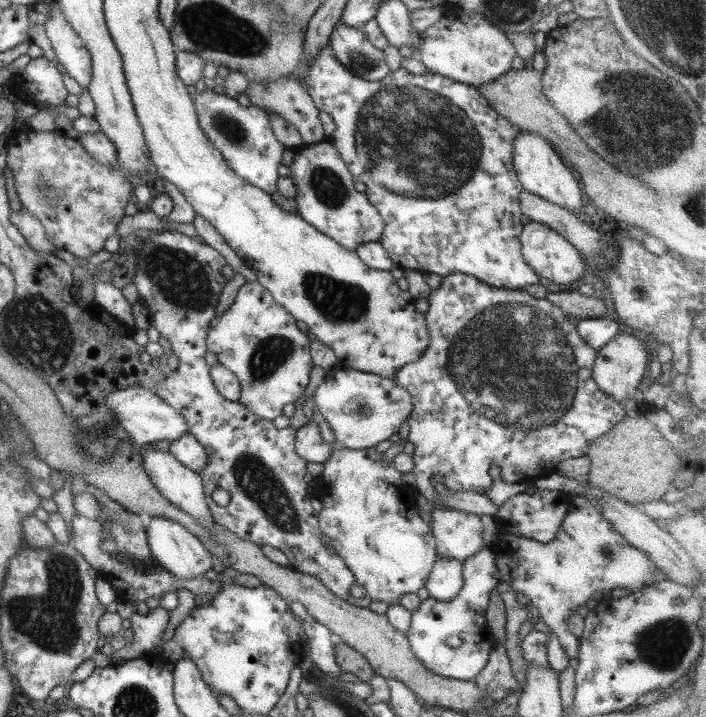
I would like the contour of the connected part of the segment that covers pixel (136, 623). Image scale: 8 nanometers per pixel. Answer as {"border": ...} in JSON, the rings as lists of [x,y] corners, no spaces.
{"border":[[[158,606],[148,609],[147,614],[144,615],[133,613],[128,619],[133,631],[133,639],[122,649],[111,654],[111,665],[114,665],[114,662],[123,662],[139,656],[151,656],[151,651],[161,642],[163,630],[167,628],[169,612]]]}

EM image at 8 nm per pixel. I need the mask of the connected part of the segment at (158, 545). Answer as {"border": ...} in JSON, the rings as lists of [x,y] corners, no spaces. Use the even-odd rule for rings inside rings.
{"border":[[[149,517],[149,525],[145,528],[147,546],[155,562],[166,571],[180,579],[190,579],[201,573],[210,572],[211,556],[203,544],[195,538],[184,526],[167,517]]]}

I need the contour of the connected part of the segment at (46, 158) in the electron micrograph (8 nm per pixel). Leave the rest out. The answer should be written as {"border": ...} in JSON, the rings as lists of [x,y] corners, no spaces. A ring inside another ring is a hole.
{"border":[[[23,130],[9,139],[6,153],[6,165],[13,172],[14,187],[22,208],[43,225],[47,238],[56,250],[65,250],[77,258],[86,259],[104,250],[105,240],[116,232],[116,226],[124,216],[125,206],[133,200],[131,184],[121,169],[99,164],[75,138],[58,131],[34,133]]]}

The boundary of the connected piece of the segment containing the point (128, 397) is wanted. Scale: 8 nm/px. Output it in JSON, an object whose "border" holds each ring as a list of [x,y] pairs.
{"border":[[[131,386],[125,390],[116,390],[107,396],[107,406],[111,410],[111,416],[119,424],[119,428],[127,432],[127,436],[136,448],[161,443],[162,440],[171,443],[188,434],[187,422],[179,411],[167,406],[167,403],[163,402],[152,389],[144,386]]]}

